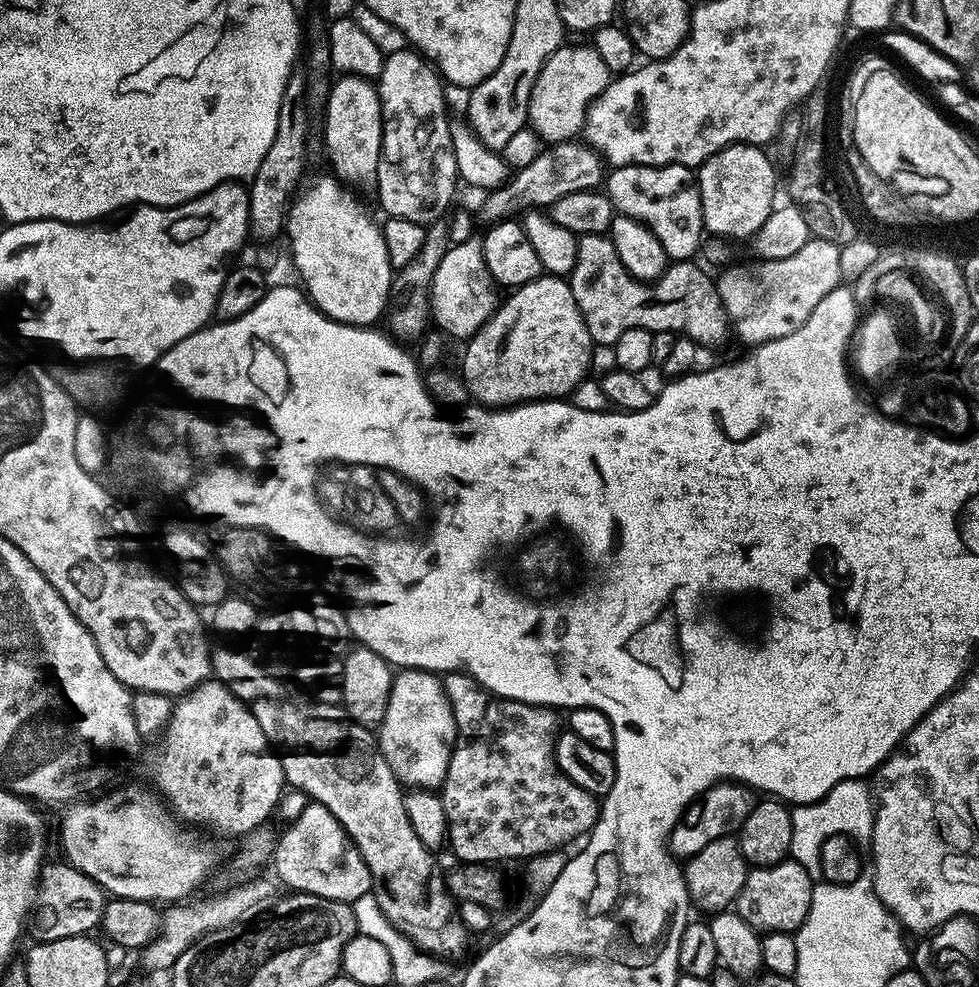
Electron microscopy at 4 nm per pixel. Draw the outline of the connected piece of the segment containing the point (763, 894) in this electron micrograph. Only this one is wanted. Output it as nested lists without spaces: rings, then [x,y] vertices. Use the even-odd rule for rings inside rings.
[[[786,858],[780,864],[769,868],[753,867],[748,873],[742,890],[736,896],[734,911],[756,929],[757,933],[770,932],[795,933],[810,910],[810,898],[814,881],[798,861]]]

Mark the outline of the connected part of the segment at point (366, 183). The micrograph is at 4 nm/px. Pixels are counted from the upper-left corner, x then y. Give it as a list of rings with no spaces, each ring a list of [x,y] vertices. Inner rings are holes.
[[[341,75],[339,79],[337,84],[335,82],[329,87],[327,103],[322,108],[324,148],[328,151],[328,160],[332,163],[331,171],[335,179],[357,193],[368,191],[371,193],[376,187],[384,137],[380,93],[377,85],[363,76]]]

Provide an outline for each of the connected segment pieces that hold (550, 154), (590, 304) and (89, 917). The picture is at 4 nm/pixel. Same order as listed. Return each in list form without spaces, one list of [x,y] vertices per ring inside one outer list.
[[[584,142],[553,143],[534,158],[530,166],[519,169],[500,188],[484,196],[480,212],[488,222],[499,222],[519,217],[529,210],[544,210],[558,198],[571,192],[587,192],[601,187],[606,176],[606,164],[599,152]]]
[[[607,235],[581,236],[578,240],[576,265],[570,277],[574,302],[578,302],[578,310],[582,314],[582,322],[586,322],[586,330],[590,334],[593,345],[610,344],[615,346],[618,338],[626,334],[626,330],[644,328],[650,333],[660,331],[683,334],[693,340],[697,346],[704,344],[708,348],[720,348],[730,336],[730,321],[723,302],[719,298],[715,279],[707,276],[696,262],[672,262],[668,271],[659,280],[648,283],[635,280],[622,266],[611,239]]]
[[[45,862],[40,865],[40,879],[36,882],[30,915],[26,920],[27,935],[29,932],[36,942],[89,935],[93,931],[91,928],[103,921],[105,903],[104,889],[73,864]]]

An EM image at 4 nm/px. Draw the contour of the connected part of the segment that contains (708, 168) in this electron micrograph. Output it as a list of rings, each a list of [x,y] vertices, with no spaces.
[[[729,144],[699,165],[700,201],[704,227],[709,233],[724,238],[752,238],[770,217],[777,203],[776,168],[764,152],[763,147],[754,144]]]

